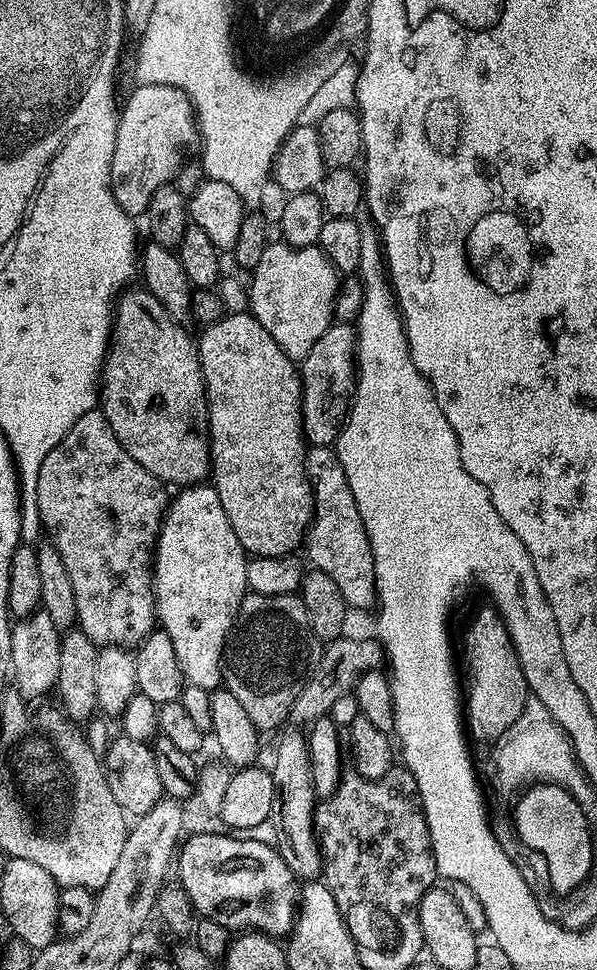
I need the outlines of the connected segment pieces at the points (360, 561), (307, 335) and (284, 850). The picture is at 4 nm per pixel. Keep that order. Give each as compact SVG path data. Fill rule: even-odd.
M331 447L307 449L304 471L312 486L312 523L302 541L303 551L308 551L306 560L315 571L330 574L349 609L373 607L376 604L376 575L372 551L368 549L366 530L360 525L358 508L348 489L344 471L336 461Z
M283 242L268 244L262 250L262 258L258 258L258 266L251 269L252 284L248 294L251 315L274 338L274 342L294 362L303 362L306 354L310 354L310 346L326 334L326 330L334 322L334 301L338 291L338 273L332 263L324 257L319 246L310 248L292 248Z
M300 730L292 731L296 732L288 733L277 746L276 761L270 764L276 787L274 844L293 876L307 882L317 879L322 872L320 844L316 841L316 827L312 822L312 813L316 810L318 797L314 794L310 778L307 735Z

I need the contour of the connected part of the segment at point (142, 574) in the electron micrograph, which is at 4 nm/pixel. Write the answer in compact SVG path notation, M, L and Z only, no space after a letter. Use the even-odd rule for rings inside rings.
M103 411L82 414L74 426L46 454L42 470L38 470L38 502L43 529L62 555L73 583L77 623L87 637L97 644L133 647L155 629L155 596L152 590L152 562L156 539L160 535L162 514L170 503L161 481L150 474L118 442Z

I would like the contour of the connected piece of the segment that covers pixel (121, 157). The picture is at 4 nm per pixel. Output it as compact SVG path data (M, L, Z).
M140 84L139 86L136 86L136 89L129 94L128 101L126 101L125 104L123 101L116 122L116 145L114 146L114 154L112 155L112 198L115 207L119 209L119 211L127 214L127 216L133 218L139 218L139 216L143 217L148 211L153 194L155 194L163 184L175 181L178 171L180 171L186 163L186 157L184 157L184 155L186 155L192 147L197 147L197 144L198 129L196 126L196 110L192 106L192 99L189 98L182 89L175 88L169 84Z

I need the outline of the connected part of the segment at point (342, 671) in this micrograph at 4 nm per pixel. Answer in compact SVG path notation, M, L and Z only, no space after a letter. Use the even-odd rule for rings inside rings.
M341 635L340 639L331 641L321 651L320 660L316 663L312 677L306 682L306 686L302 686L302 694L298 694L292 707L290 720L291 723L296 723L293 725L311 726L318 718L329 715L334 701L349 695L355 689L356 679L363 672L375 672L385 663L386 657L384 649L380 647L379 639L355 640L348 635Z

